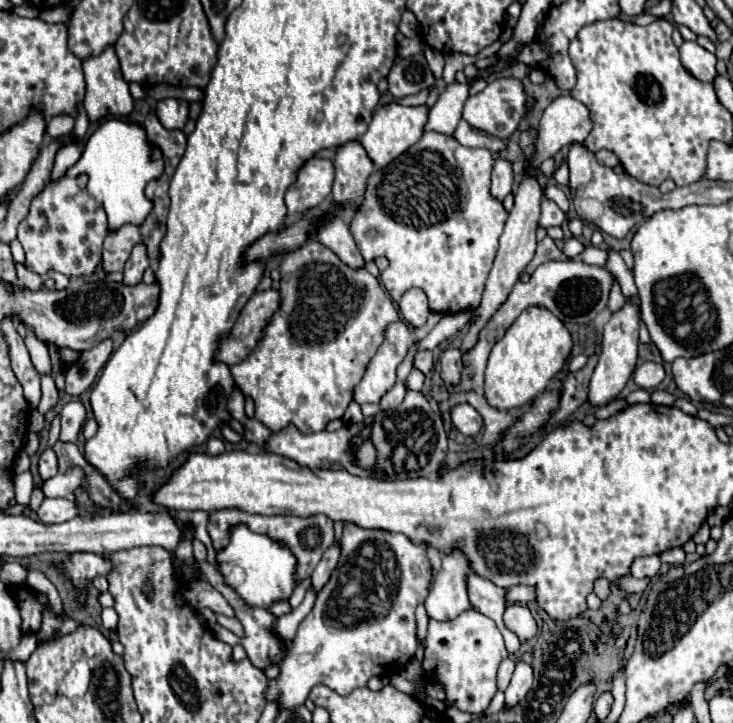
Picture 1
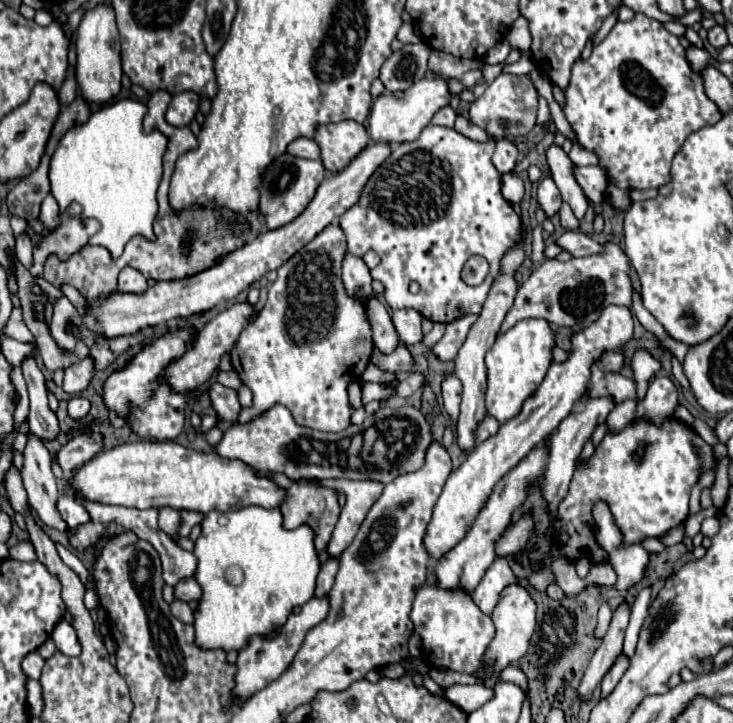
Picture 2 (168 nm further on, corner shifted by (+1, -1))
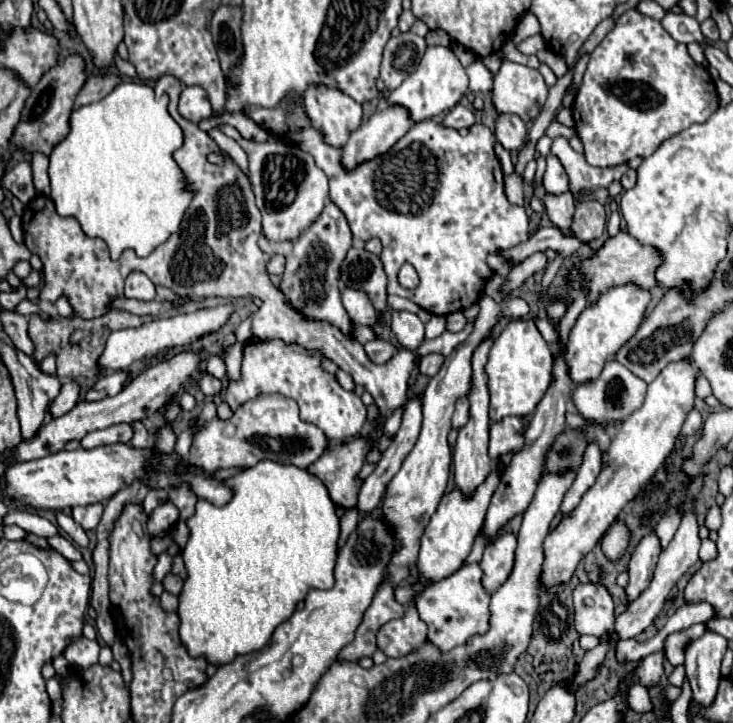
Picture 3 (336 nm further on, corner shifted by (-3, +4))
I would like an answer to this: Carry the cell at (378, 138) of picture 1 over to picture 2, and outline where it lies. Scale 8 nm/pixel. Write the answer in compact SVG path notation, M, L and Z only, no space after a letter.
M433 72L431 76L419 80L415 86L405 90L403 98L395 98L391 94L381 94L369 114L369 136L373 142L385 142L385 144L403 144L413 142L419 138L421 130L431 122L433 114L449 104L451 94L447 90L447 78Z

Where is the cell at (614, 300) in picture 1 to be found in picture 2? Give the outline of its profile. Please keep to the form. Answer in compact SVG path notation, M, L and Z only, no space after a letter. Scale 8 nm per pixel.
M607 306L597 322L575 334L573 338L573 352L567 362L553 364L541 382L541 386L531 394L523 410L499 426L497 434L489 436L485 442L479 442L465 458L465 462L449 476L441 498L433 508L433 518L427 526L427 552L433 558L441 558L455 542L463 538L471 522L475 520L477 512L483 508L485 500L489 498L493 486L511 470L515 468L535 446L547 440L559 422L571 412L573 404L583 396L589 378L591 378L591 364L601 356L605 350L619 350L623 348L633 336L633 314L627 306Z

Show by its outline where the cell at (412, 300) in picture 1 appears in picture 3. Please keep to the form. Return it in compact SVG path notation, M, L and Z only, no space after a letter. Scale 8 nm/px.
M391 311L391 331L407 349L417 349L425 339L425 327L421 319L409 311Z

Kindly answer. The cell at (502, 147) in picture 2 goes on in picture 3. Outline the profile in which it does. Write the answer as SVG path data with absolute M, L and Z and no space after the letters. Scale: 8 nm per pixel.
M497 115L495 137L507 151L513 151L519 149L527 139L527 127L517 115Z

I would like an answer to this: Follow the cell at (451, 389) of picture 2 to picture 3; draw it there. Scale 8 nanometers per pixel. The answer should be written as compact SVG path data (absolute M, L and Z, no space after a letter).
M461 397L455 405L455 413L453 413L453 427L459 431L465 423L469 421L469 401L465 397Z

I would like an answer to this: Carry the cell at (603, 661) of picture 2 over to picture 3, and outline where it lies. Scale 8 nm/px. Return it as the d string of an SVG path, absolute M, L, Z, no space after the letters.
M655 531L645 535L637 543L637 547L631 555L631 561L629 561L629 569L627 569L629 571L629 585L625 591L629 595L629 601L639 597L639 593L643 589L647 589L647 581L651 581L651 577L653 577L659 553L661 553L661 543L659 543L659 537Z

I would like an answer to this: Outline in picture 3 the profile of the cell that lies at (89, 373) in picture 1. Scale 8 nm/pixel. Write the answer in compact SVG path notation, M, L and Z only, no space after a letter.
M69 381L61 387L59 395L51 401L49 405L49 413L51 417L61 417L65 413L69 413L75 405L77 405L77 397L79 397L79 385L75 385L75 381Z

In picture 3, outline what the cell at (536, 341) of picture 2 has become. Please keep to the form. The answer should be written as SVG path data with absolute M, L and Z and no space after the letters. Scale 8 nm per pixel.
M533 319L511 321L495 339L489 351L489 361L485 365L487 389L491 395L489 419L501 421L509 415L523 417L533 413L539 403L539 397L543 397L543 389L547 389L547 381L551 381L551 361L551 347L537 331Z

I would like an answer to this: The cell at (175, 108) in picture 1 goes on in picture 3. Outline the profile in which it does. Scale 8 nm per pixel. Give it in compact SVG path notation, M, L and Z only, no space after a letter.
M185 87L179 101L179 113L193 123L209 119L213 115L207 91L203 87Z

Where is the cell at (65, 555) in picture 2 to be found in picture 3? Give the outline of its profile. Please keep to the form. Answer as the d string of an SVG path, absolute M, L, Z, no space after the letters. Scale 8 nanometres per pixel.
M9 507L7 515L3 517L3 525L19 525L37 537L53 537L59 533L57 527L51 521L47 521L45 517L39 517L35 513L27 513L27 511L17 511L13 507Z

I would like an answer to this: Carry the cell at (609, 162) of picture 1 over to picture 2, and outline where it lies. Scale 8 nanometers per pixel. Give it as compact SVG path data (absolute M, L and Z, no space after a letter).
M575 144L575 146L571 148L569 158L571 158L571 160L573 160L573 164L577 164L577 166L593 166L593 164L599 164L597 154L595 154L595 152L585 150L585 148L583 148L583 146L579 146L579 144Z

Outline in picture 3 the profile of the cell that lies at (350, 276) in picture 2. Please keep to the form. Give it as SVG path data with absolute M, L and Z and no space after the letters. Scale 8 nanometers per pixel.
M347 287L343 291L343 307L347 309L349 317L359 325L375 325L377 323L377 311L373 309L369 297L365 293L359 293L357 289Z

